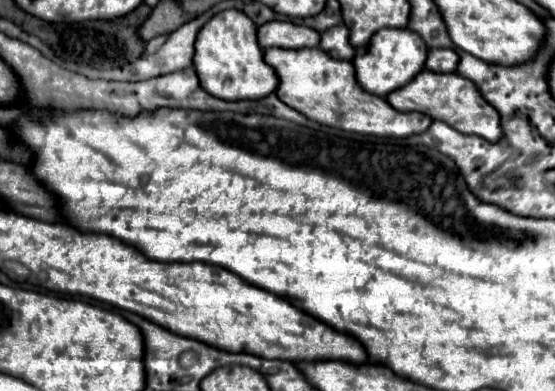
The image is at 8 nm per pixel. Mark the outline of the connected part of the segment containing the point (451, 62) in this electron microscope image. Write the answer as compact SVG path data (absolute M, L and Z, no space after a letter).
M452 48L430 50L426 58L426 70L432 70L432 72L454 72L456 64L458 64L458 54Z

